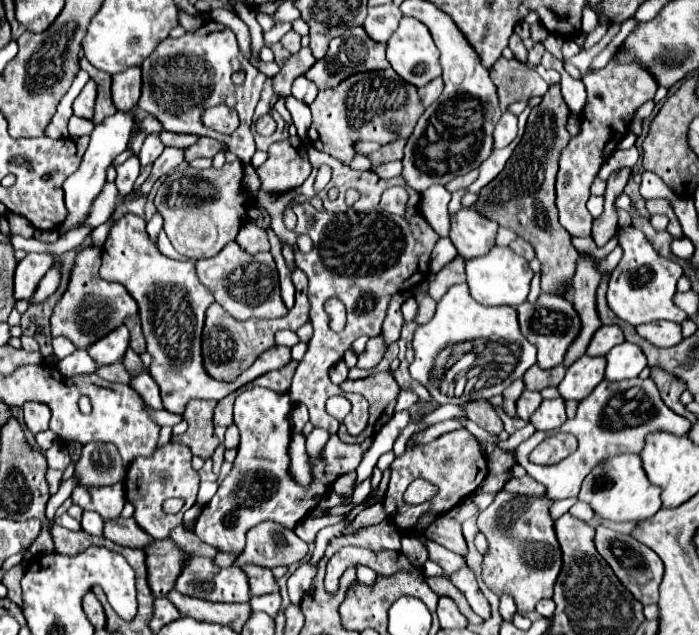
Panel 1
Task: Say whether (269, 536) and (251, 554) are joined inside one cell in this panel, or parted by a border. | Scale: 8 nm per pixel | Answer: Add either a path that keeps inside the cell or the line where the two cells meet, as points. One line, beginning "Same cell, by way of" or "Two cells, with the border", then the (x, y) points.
Same cell, by way of (250, 548)

